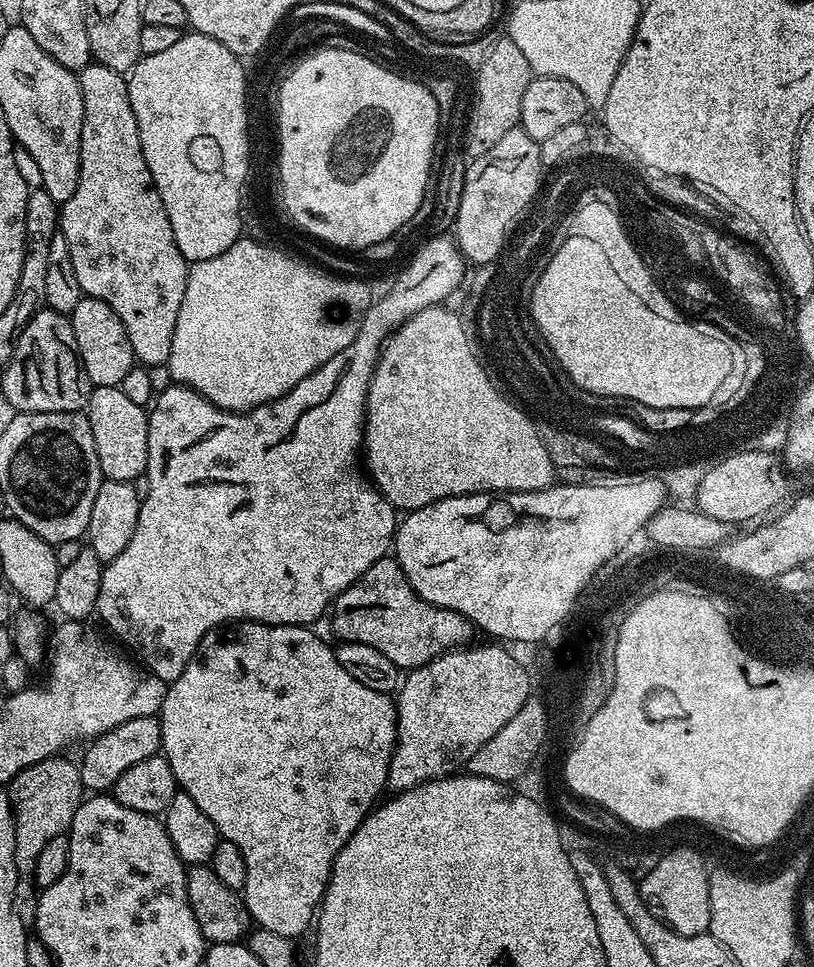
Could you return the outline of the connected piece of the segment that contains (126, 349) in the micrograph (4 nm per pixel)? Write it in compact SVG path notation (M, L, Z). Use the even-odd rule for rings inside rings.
M84 296L78 306L74 306L70 319L74 342L78 342L78 354L88 380L98 388L119 388L122 378L126 378L126 374L130 374L130 370L137 363L130 346L130 338L126 338L126 326L122 326L122 318L118 318L118 314L114 314L114 310L106 306L106 302L93 296Z

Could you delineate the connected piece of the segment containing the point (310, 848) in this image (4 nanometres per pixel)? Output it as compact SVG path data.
M240 622L240 632L234 634L234 642L210 644L204 648L204 652L193 654L186 670L182 670L182 674L168 684L168 693L158 713L162 730L160 747L163 756L170 762L170 770L174 770L179 791L190 794L190 798L198 802L202 814L214 822L221 837L234 842L234 846L242 850L242 858L246 858L248 877L242 889L242 899L247 915L259 927L291 938L299 938L307 928L309 931L313 927L320 902L328 888L334 858L381 799L380 791L385 791L388 783L390 758L396 745L396 706L393 697L386 692L370 690L370 686L362 686L358 678L342 670L333 645L328 645L312 631L311 627L295 624Z

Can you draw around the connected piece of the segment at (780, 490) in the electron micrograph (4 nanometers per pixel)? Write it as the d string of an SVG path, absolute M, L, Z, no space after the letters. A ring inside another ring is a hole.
M736 450L731 454L733 456L725 455L717 459L715 461L717 464L701 478L700 485L696 488L695 504L699 511L710 518L718 518L729 526L736 526L743 520L755 521L760 518L755 516L760 516L771 508L779 509L789 499L789 473L785 465L773 453Z

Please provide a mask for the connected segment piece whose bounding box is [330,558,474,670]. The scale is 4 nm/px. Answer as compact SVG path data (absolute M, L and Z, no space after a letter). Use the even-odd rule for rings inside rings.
M395 558L374 562L362 578L358 578L334 601L331 616L337 641L366 642L366 646L374 646L374 650L386 654L386 658L402 670L417 668L444 652L473 643L472 621L454 610L422 600L410 586Z

